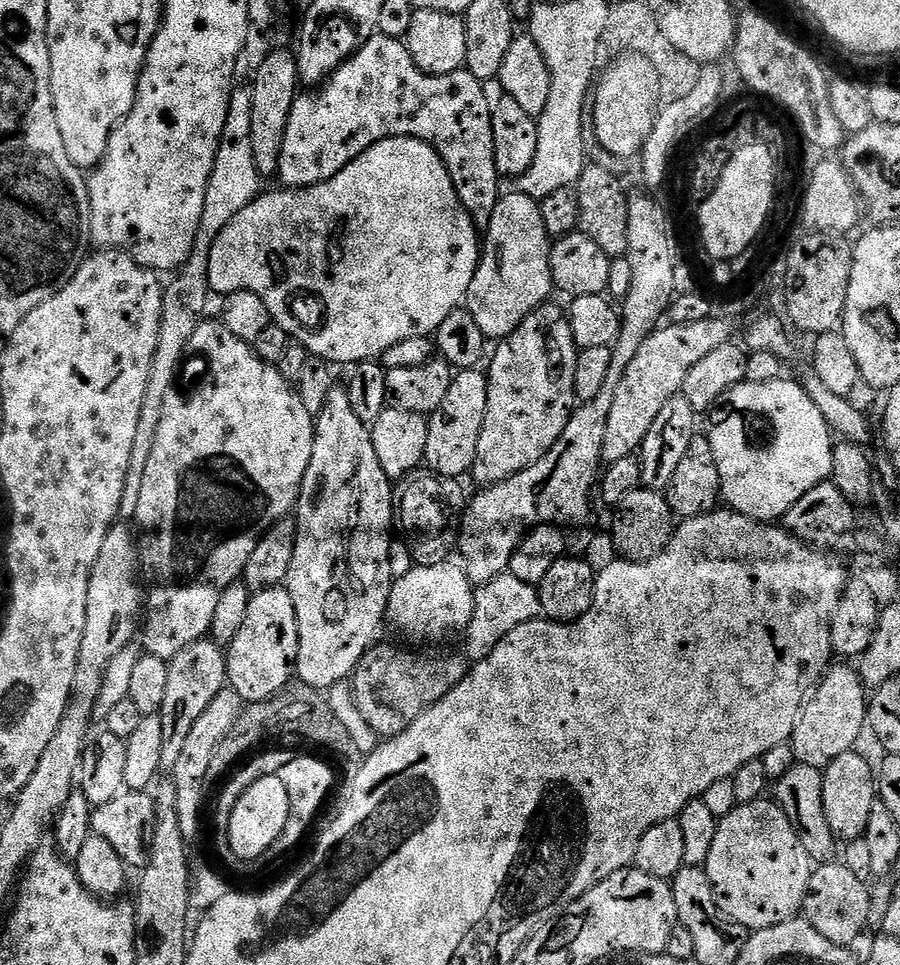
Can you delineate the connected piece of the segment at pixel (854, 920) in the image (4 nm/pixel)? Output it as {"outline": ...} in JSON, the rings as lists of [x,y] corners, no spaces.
{"outline":[[[824,862],[812,873],[808,896],[804,899],[803,915],[830,942],[852,946],[864,932],[872,916],[872,896],[860,876],[852,868],[837,862]]]}

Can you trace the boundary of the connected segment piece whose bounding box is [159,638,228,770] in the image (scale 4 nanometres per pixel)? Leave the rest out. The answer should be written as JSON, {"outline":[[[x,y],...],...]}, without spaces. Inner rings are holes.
{"outline":[[[205,638],[196,644],[191,644],[177,656],[167,661],[169,682],[166,683],[164,707],[159,712],[162,722],[161,769],[172,770],[178,762],[178,756],[189,737],[194,724],[198,722],[206,708],[218,697],[228,684],[227,662],[221,645]]]}

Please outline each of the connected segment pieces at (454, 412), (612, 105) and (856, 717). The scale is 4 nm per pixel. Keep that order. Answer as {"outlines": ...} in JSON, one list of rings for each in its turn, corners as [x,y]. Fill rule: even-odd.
{"outlines":[[[[460,370],[455,373],[450,390],[437,412],[428,420],[426,438],[427,467],[437,477],[460,476],[469,471],[476,461],[478,438],[482,434],[484,419],[488,413],[488,377],[480,370]]],[[[624,60],[617,62],[613,70],[607,72],[607,79],[600,90],[599,130],[600,138],[607,145],[606,151],[616,156],[620,162],[639,157],[644,137],[652,124],[652,108],[656,103],[656,72],[644,64],[644,60]]],[[[829,667],[818,687],[805,703],[796,729],[792,731],[790,749],[799,763],[825,769],[834,758],[853,751],[857,747],[856,739],[866,732],[870,692],[860,678],[855,667]]]]}

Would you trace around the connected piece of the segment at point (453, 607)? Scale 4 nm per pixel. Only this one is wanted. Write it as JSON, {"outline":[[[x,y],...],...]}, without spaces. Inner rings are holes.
{"outline":[[[445,560],[440,564],[415,565],[404,576],[400,575],[393,581],[390,598],[388,599],[387,623],[400,632],[406,639],[427,646],[430,643],[447,641],[456,632],[463,633],[473,622],[475,609],[475,587],[468,579],[467,572],[461,565],[451,564]]]}

